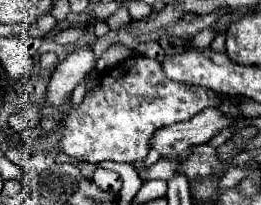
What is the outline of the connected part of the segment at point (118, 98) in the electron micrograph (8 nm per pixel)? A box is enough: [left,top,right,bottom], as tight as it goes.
[26,55,242,163]

